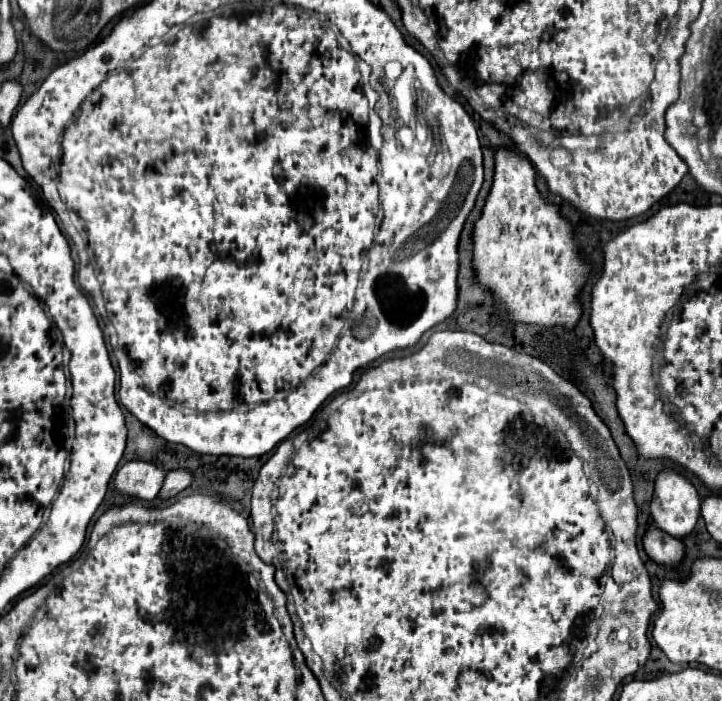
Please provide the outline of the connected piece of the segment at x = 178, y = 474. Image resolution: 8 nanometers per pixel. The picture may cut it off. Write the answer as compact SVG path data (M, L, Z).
M178 468L178 470L172 470L166 474L166 480L164 480L164 486L162 486L162 492L158 494L160 498L170 498L170 496L176 496L178 492L186 490L190 484L194 482L194 474L186 468Z

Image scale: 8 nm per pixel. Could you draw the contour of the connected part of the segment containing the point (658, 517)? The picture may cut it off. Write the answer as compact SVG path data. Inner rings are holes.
M664 468L654 482L650 512L658 528L670 536L682 538L696 526L700 516L700 496L694 484L686 480L678 470Z

